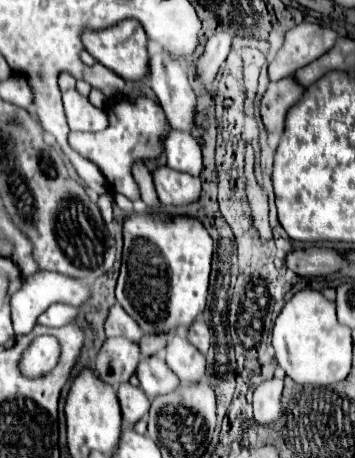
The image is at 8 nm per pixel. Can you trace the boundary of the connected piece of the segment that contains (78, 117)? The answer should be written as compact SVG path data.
M74 88L62 94L64 112L70 130L80 132L100 132L108 128L108 114L102 108L96 108L88 102L88 98L80 96Z

